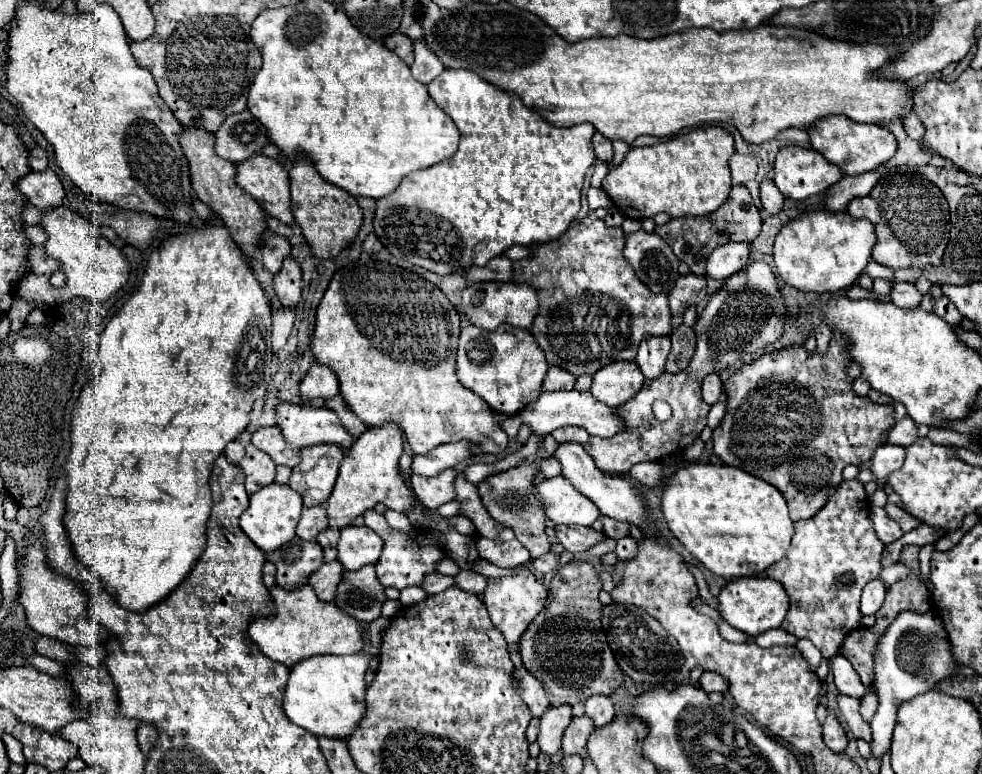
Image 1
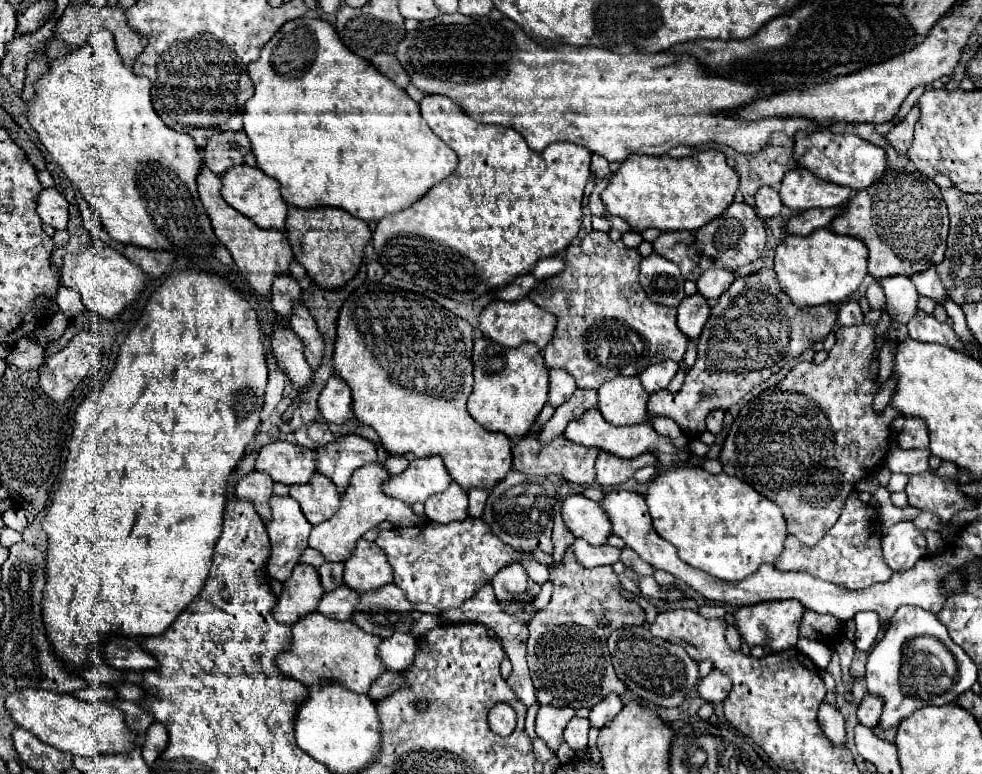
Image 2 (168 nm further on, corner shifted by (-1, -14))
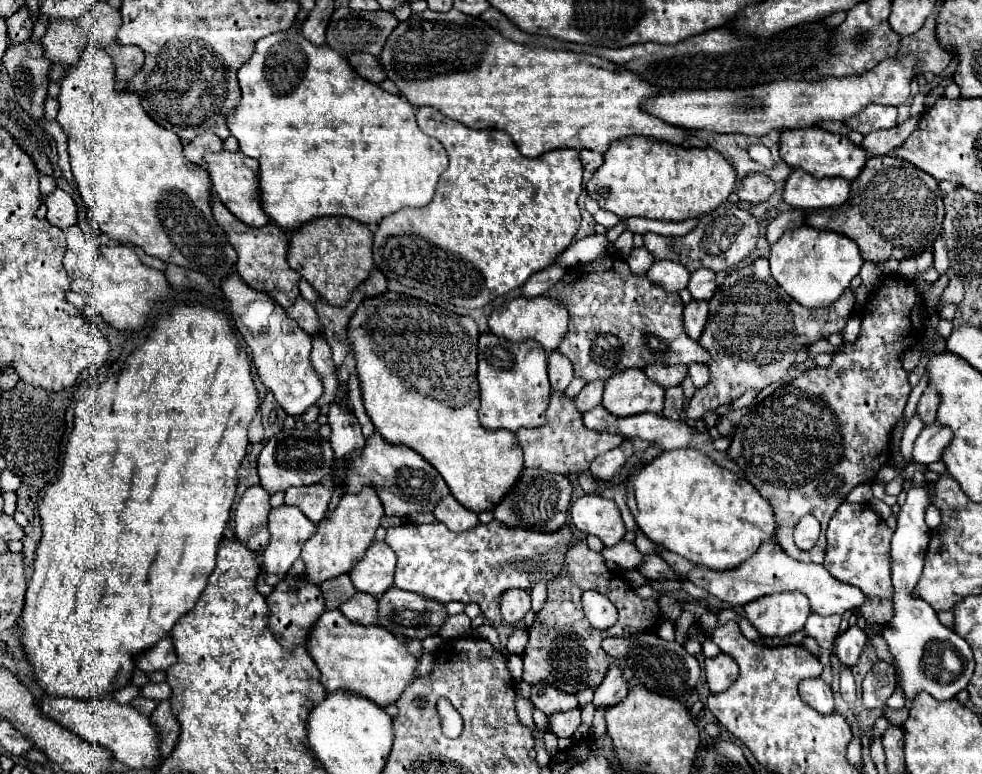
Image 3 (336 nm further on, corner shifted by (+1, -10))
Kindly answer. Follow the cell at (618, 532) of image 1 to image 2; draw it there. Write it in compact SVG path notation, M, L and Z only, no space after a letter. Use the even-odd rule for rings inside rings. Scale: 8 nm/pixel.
M625 546L625 548L621 550L621 562L623 562L625 566L633 568L633 570L639 572L639 574L647 574L647 576L653 574L653 566L647 564L647 562L643 562L643 560L639 558L639 554L637 554L633 548L629 548L629 546Z

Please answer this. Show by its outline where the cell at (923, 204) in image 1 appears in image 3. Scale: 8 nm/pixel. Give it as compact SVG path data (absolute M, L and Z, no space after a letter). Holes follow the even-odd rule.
M885 154L885 156L867 158L859 176L851 182L851 196L843 206L807 212L805 224L821 230L839 232L851 238L859 246L863 260L881 264L883 260L891 260L891 258L903 260L909 256L919 256L923 250L931 250L935 238L941 234L943 216L945 216L945 208L943 208L943 198L937 182L929 174L921 172L919 168L913 168L913 164Z

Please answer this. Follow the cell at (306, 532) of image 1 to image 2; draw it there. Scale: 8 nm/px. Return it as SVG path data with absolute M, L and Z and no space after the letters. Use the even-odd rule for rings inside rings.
M305 548L303 554L301 554L301 558L299 558L299 562L305 562L305 564L311 564L311 566L319 568L319 564L323 564L325 558L323 558L323 554L319 554L319 550L315 550L315 548Z

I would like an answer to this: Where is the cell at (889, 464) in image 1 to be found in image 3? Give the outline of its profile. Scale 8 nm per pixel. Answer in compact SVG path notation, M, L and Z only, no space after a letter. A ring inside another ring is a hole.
M939 422L925 426L915 440L913 460L923 466L941 460L945 448L951 444L951 440L953 440L953 432L947 426L943 428Z

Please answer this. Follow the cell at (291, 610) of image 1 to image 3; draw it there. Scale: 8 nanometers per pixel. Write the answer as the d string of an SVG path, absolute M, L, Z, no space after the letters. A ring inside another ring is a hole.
M327 610L309 634L309 654L319 666L321 684L327 692L345 690L385 708L395 704L403 690L417 678L419 658L409 654L405 642L381 626L349 622L339 610Z

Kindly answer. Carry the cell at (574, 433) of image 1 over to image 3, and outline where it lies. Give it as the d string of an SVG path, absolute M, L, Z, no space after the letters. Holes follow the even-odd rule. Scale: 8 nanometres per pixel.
M563 392L551 394L551 404L547 410L547 424L535 430L521 430L517 432L517 438L525 452L527 468L541 468L547 472L557 472L557 474L567 474L567 476L587 472L589 464L597 456L617 448L625 440L625 436L619 436L619 434L593 432L585 428L583 414L575 408L573 400L567 398Z

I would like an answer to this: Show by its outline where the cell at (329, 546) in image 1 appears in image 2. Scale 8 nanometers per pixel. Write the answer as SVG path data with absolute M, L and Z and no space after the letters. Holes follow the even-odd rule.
M325 562L319 566L319 578L323 588L329 592L343 584L343 562Z

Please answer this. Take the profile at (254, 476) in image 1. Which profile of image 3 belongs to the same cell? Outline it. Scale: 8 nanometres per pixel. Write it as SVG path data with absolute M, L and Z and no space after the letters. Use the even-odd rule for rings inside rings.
M261 486L247 488L235 510L235 536L253 552L263 552L269 544L269 510L269 494Z

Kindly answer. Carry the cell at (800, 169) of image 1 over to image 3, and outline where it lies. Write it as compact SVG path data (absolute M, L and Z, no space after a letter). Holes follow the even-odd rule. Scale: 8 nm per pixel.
M793 170L785 182L783 198L789 206L799 210L819 210L845 204L849 198L851 184L841 176L813 178L803 170Z

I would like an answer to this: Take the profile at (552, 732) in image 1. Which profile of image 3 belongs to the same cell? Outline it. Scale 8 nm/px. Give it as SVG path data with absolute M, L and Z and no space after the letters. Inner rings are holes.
M535 684L531 688L531 702L535 704L535 708L543 710L545 714L549 712L565 712L569 708L577 708L579 700L575 694L567 694L557 690L551 684Z

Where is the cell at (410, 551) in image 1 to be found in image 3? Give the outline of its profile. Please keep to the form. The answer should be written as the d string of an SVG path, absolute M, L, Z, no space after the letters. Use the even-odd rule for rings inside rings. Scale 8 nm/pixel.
M489 522L489 524L479 524L467 532L455 534L445 524L403 524L387 530L385 542L391 546L391 550L397 554L397 570L395 570L395 586L401 590L417 592L421 596L441 600L443 604L447 602L477 602L483 616L499 626L503 624L501 618L501 594L511 590L511 588L521 588L521 590L531 590L539 580L553 580L559 576L565 568L565 552L573 544L573 532L565 526L557 532L533 532L525 528L509 528L503 522Z

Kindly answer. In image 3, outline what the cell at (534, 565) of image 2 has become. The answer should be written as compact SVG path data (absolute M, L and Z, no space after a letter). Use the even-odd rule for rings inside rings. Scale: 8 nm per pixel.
M541 582L531 590L531 600L533 600L533 612L539 612L547 600L547 584Z

